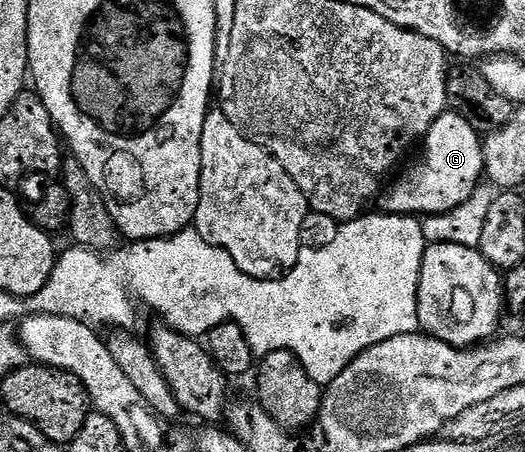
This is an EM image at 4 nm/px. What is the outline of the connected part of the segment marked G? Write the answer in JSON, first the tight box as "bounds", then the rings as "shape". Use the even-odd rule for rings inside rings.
{"bounds":[384,109,485,217],"shape":[[[453,109],[437,118],[435,125],[425,134],[424,147],[425,156],[406,175],[398,174],[392,180],[393,188],[384,192],[384,210],[388,214],[414,217],[447,214],[463,205],[483,183],[485,145],[482,136],[477,136],[476,129]]]}

